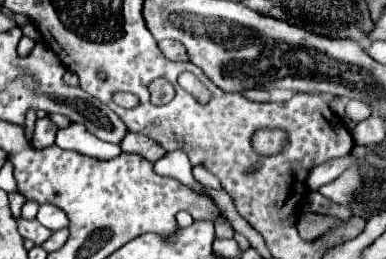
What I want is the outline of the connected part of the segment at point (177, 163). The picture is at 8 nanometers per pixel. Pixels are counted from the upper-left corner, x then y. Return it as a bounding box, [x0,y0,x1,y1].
[154,152,196,188]

